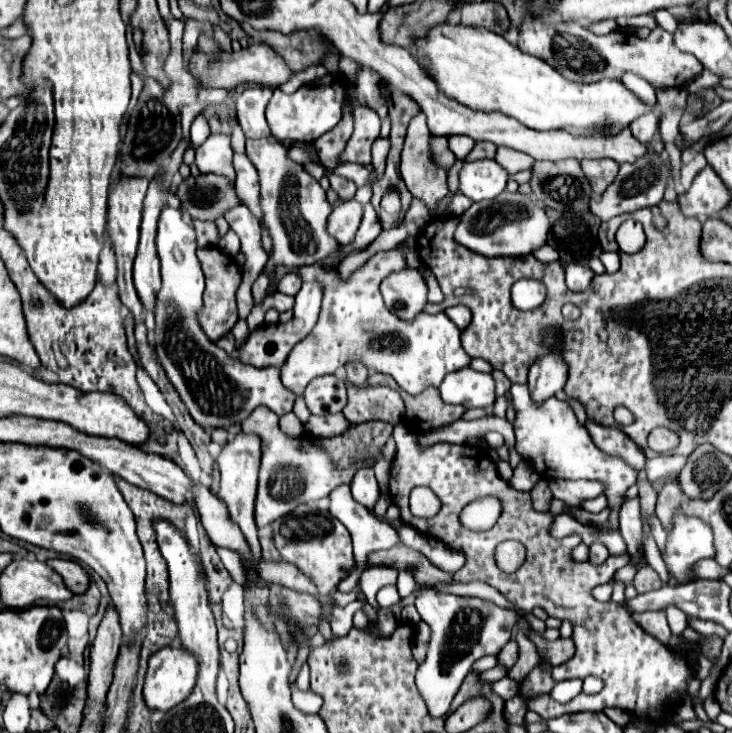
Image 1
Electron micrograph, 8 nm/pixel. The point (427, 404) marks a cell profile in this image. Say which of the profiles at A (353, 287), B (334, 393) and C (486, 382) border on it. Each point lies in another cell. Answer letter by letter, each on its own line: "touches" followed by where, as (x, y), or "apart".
A: touches (419, 392)
B: apart
C: touches (447, 402)

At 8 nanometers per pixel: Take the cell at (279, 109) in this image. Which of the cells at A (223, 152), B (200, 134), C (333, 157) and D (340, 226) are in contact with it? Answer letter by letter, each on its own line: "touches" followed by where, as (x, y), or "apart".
A: apart
B: apart
C: touches (337, 122)
D: apart

